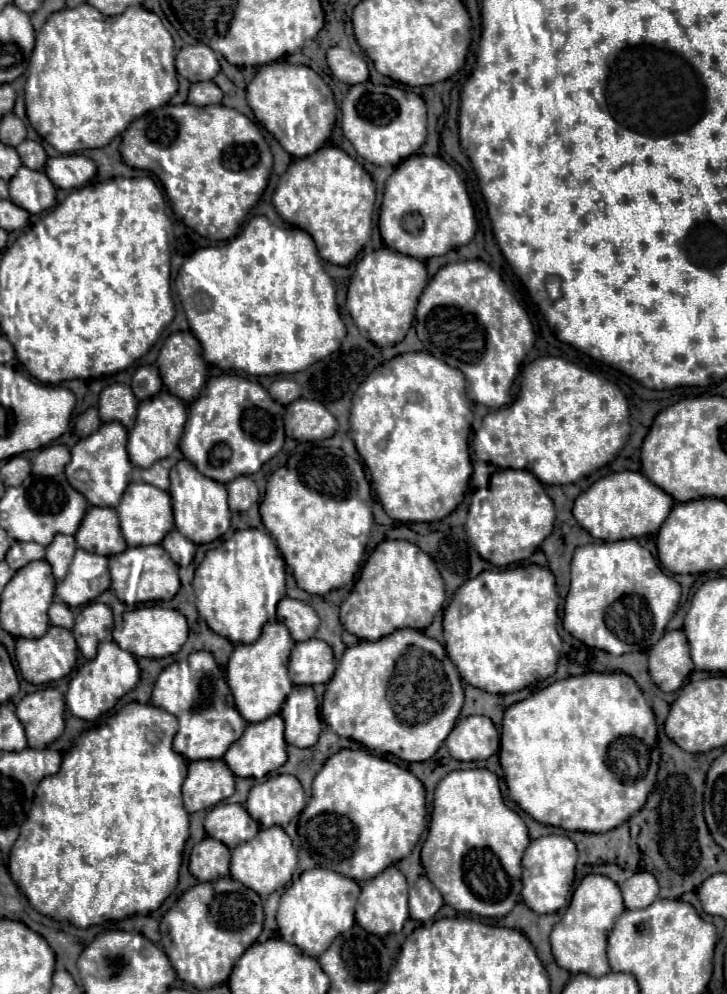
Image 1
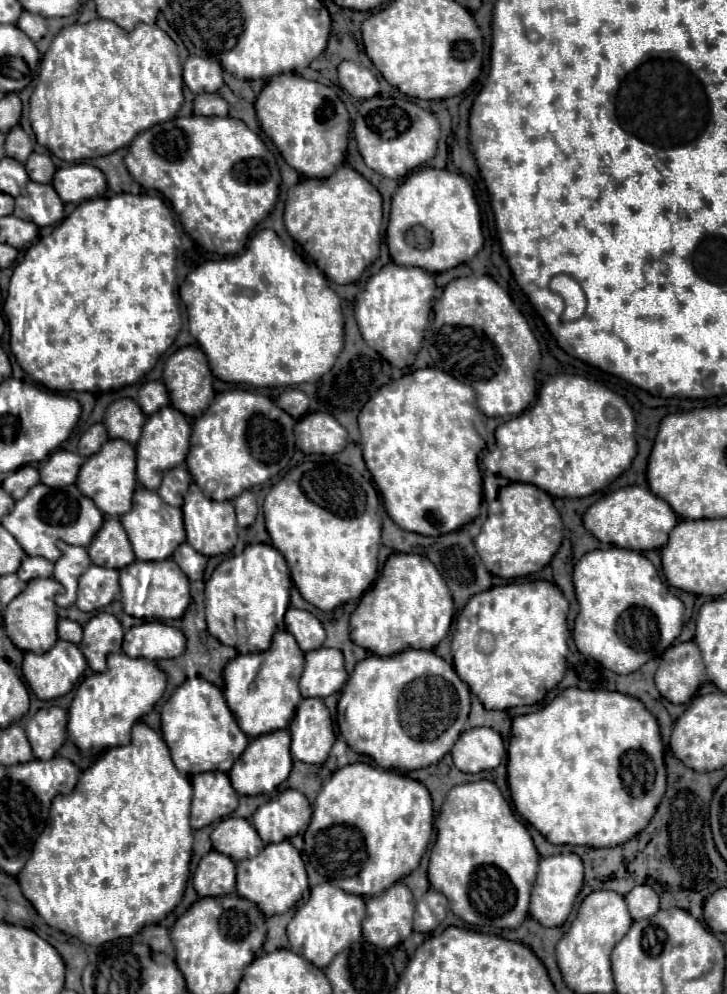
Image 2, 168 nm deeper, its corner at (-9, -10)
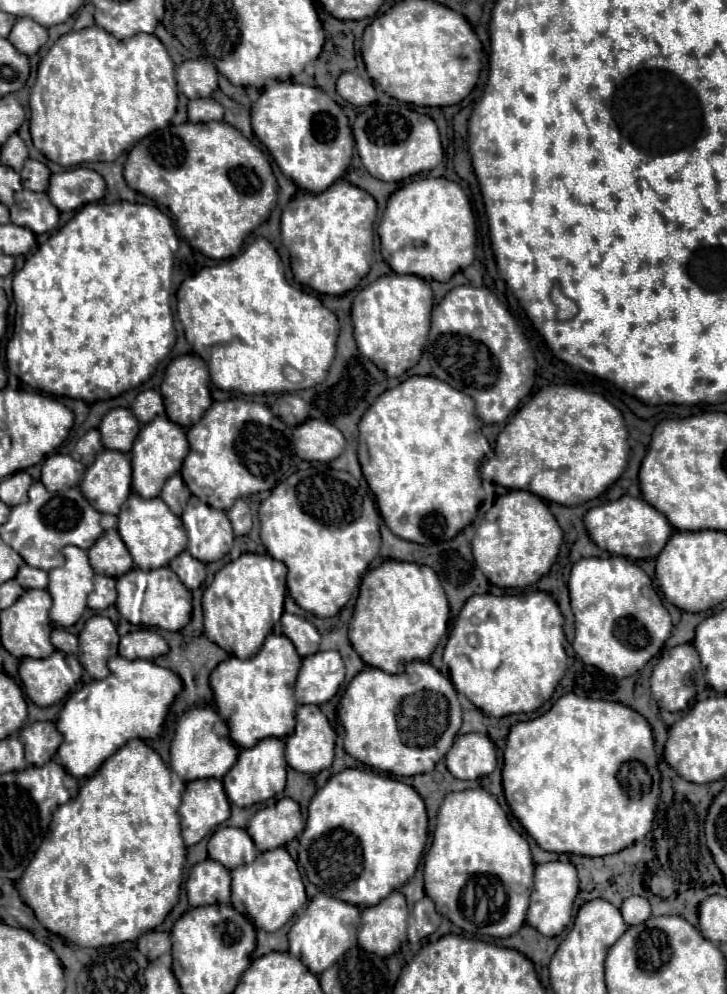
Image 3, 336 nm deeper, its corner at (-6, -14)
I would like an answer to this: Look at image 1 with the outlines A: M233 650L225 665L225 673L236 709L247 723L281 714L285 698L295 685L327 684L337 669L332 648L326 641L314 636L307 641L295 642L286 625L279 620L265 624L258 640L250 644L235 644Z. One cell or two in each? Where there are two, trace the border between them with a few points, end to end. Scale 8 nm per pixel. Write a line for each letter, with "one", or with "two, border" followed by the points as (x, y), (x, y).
A: two, border (295, 642), (290, 651), (288, 661), (289, 678), (294, 685)

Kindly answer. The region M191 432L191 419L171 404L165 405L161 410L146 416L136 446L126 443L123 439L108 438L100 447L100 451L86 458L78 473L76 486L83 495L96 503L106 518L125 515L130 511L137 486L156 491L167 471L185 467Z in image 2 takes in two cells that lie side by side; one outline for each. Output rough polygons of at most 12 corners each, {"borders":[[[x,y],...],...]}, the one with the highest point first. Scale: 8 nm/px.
{"borders":[[[171,404],[146,416],[135,446],[140,486],[185,467],[191,419]],[[108,438],[76,479],[106,518],[130,511],[135,446]]]}

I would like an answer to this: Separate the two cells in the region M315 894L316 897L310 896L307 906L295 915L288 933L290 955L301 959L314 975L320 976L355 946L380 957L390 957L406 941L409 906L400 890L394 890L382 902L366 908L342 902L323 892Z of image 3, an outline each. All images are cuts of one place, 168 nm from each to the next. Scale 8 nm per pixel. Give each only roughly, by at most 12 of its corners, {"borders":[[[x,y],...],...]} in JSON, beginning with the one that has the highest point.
{"borders":[[[400,890],[361,908],[357,946],[390,957],[406,941]],[[316,891],[290,955],[320,976],[357,946],[361,908]]]}

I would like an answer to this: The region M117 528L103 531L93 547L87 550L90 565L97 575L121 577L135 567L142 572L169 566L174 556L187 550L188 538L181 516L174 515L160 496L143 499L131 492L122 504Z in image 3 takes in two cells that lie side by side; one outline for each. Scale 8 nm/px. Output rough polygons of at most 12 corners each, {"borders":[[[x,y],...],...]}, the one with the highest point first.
{"borders":[[[132,491],[117,530],[142,572],[187,550],[181,516]],[[117,528],[87,550],[97,575],[121,577],[134,567]]]}

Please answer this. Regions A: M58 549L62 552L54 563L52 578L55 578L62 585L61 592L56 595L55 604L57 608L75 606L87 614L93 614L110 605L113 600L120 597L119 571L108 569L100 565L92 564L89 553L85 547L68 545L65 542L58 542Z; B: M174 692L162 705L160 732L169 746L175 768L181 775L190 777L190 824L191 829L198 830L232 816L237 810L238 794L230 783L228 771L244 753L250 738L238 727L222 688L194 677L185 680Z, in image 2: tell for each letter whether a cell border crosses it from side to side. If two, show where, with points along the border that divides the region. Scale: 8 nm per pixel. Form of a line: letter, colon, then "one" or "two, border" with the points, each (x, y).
A: two, border (92, 564), (78, 579), (75, 603)
B: two, border (227, 773), (221, 770), (211, 770), (194, 774), (190, 778)

